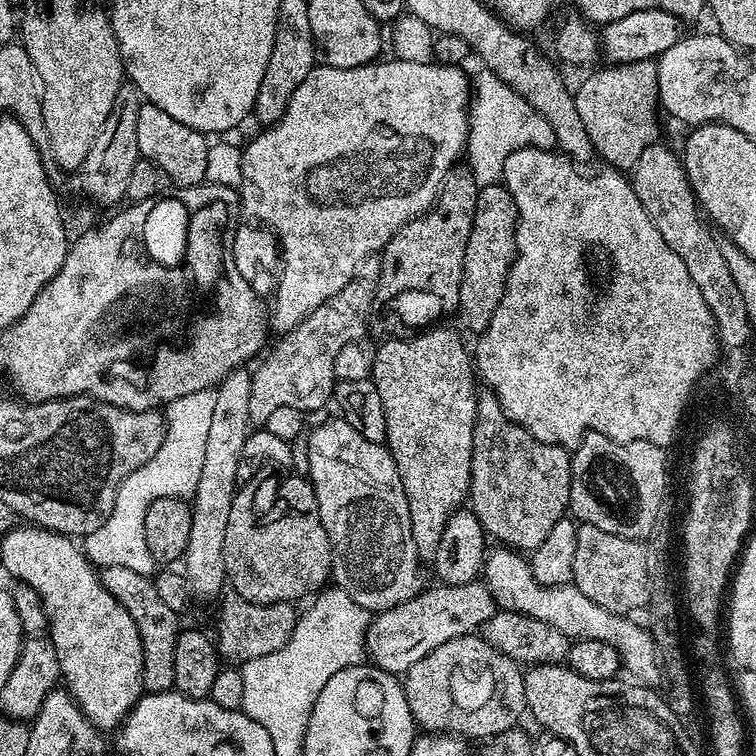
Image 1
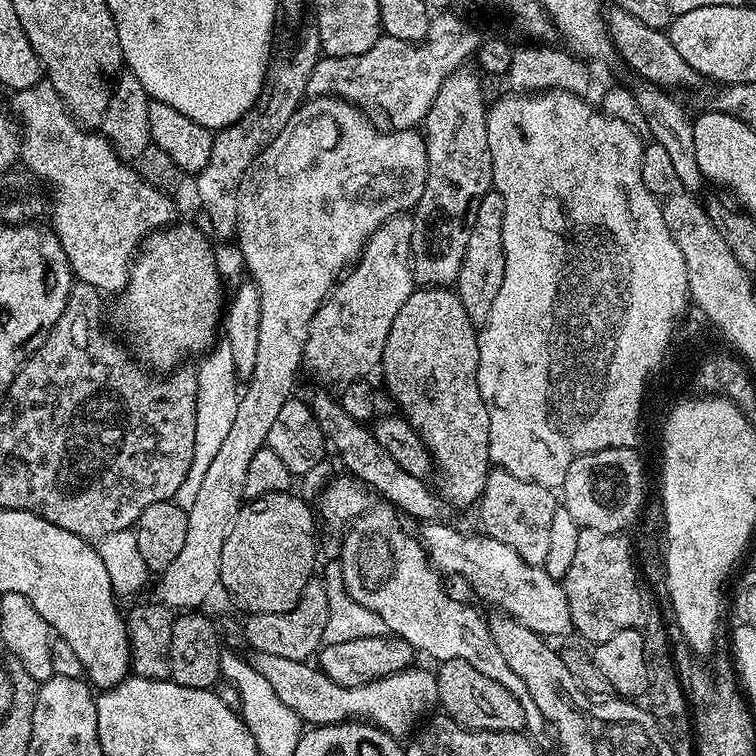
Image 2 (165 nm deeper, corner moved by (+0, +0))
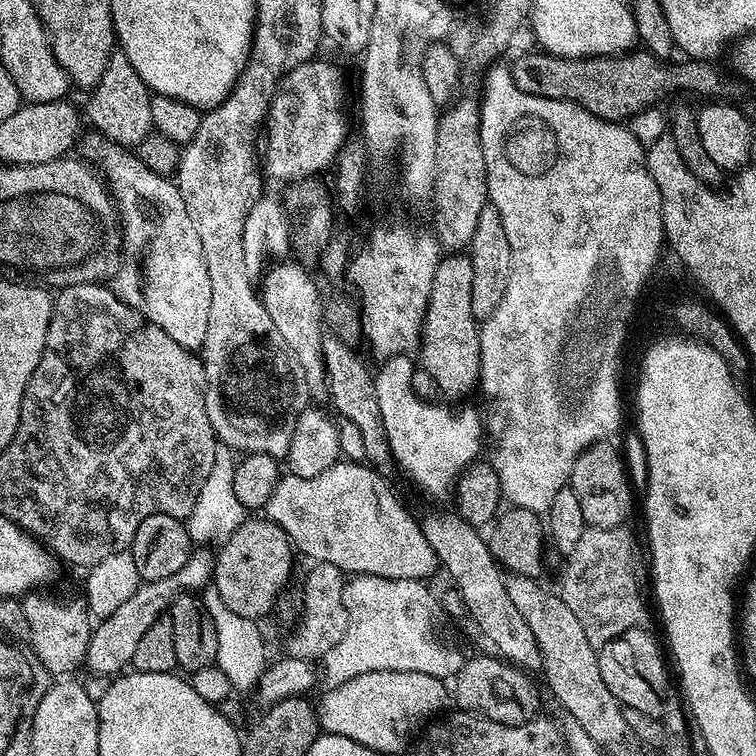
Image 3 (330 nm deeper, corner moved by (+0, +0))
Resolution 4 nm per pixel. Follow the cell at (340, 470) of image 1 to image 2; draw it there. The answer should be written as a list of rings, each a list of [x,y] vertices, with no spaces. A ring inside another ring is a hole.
[[[387,502],[379,503],[373,503],[363,516],[358,516],[352,521],[350,530],[348,530],[352,532],[346,533],[344,541],[340,544],[338,559],[341,564],[342,582],[350,598],[378,614],[379,618],[382,618],[385,629],[391,635],[401,636],[419,653],[422,651],[428,656],[433,656],[436,662],[465,660],[470,662],[470,666],[474,666],[474,670],[482,670],[482,674],[486,674],[486,678],[494,678],[494,682],[506,686],[506,690],[510,690],[510,694],[514,694],[514,698],[518,698],[518,702],[522,706],[527,735],[537,738],[536,736],[542,735],[544,731],[547,733],[550,728],[548,719],[544,717],[542,710],[538,710],[538,702],[534,702],[534,698],[530,698],[530,690],[526,690],[526,682],[522,682],[522,678],[518,678],[518,674],[514,674],[514,670],[510,670],[506,658],[502,658],[502,650],[498,650],[498,646],[490,634],[487,619],[483,615],[480,617],[476,606],[454,602],[454,598],[450,598],[450,594],[446,594],[441,573],[428,559],[424,545],[413,533],[411,536],[400,525],[401,517],[396,508]]]

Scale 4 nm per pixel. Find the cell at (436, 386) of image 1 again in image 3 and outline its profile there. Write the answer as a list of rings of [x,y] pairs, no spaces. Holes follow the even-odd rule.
[[[460,250],[441,255],[436,263],[434,286],[424,315],[418,364],[432,375],[433,382],[448,396],[464,396],[480,382],[480,324],[474,318],[474,310],[470,310],[473,278],[471,255]]]

